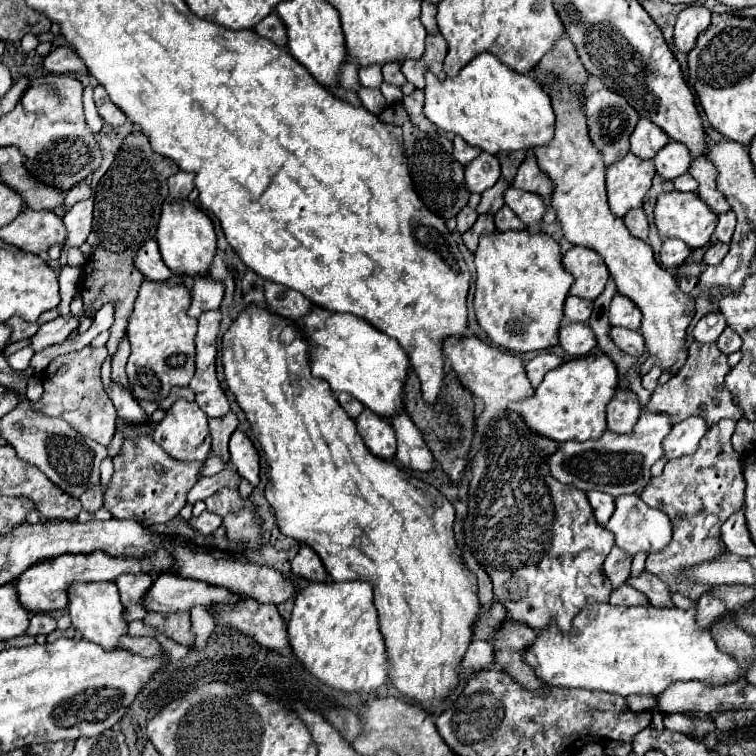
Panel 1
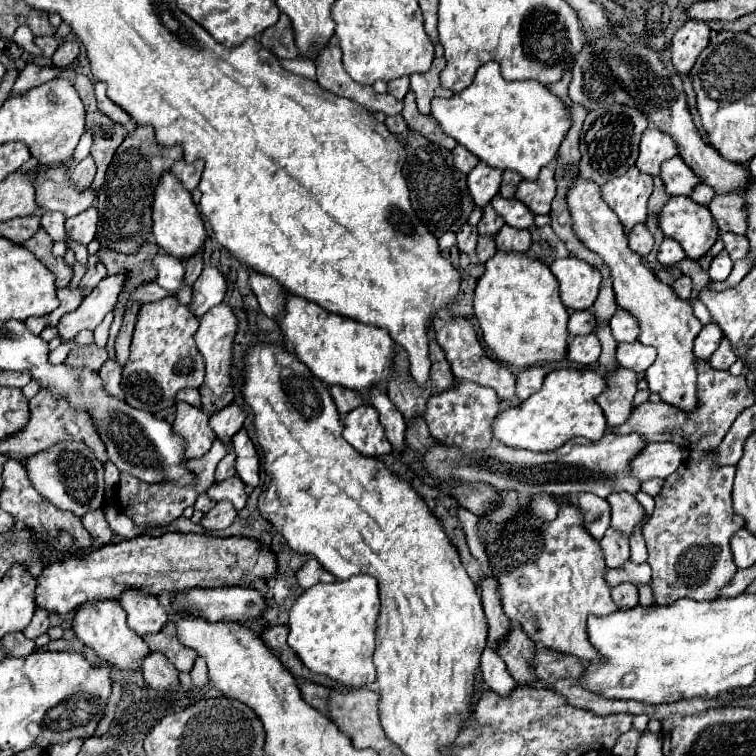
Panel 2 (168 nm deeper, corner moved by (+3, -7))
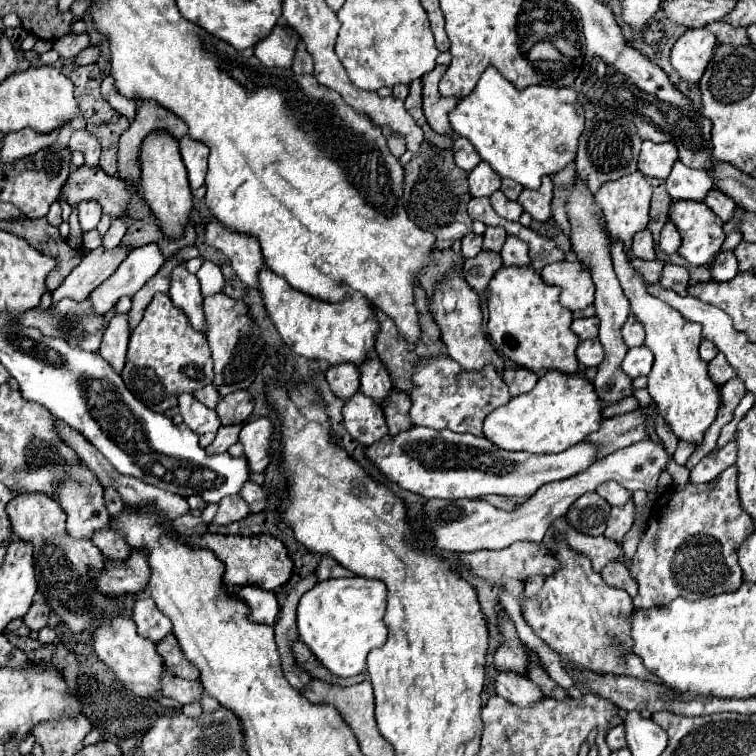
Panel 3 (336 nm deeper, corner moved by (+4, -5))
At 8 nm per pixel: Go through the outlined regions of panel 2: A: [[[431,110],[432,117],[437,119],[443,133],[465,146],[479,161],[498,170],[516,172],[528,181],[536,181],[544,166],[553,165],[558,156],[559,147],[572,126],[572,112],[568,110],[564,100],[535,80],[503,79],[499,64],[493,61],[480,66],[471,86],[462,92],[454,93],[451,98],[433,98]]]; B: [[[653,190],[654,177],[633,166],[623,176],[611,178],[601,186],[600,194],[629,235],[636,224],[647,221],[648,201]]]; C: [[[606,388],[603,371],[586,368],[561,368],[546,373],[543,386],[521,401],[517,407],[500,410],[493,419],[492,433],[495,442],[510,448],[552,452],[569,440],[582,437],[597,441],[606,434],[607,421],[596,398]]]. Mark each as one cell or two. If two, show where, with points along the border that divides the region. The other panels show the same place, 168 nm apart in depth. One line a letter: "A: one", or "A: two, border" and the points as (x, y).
A: one
B: one
C: one

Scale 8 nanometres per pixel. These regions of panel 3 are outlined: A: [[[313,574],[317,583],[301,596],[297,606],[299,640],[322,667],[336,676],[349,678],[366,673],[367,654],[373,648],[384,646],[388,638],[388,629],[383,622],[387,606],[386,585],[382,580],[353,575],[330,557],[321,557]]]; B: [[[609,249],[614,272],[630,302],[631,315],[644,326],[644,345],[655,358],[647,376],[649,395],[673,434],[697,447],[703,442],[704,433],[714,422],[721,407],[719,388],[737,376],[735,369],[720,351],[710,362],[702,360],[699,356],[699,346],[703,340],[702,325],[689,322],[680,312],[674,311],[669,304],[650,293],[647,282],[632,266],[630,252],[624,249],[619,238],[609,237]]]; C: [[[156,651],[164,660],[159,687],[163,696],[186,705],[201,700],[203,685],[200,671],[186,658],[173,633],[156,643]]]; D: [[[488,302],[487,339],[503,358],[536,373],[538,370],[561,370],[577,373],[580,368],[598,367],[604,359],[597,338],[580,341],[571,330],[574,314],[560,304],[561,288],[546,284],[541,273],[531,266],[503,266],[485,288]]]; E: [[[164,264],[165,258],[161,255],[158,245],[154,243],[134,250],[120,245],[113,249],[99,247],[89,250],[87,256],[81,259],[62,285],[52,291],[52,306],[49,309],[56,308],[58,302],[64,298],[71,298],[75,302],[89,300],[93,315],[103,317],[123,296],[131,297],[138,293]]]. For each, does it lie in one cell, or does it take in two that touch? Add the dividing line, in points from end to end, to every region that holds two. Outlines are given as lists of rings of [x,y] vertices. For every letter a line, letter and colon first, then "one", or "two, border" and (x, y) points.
A: two, border (352, 575), (334, 578), (317, 581)
B: two, border (707, 363), (707, 373), (718, 388)
C: two, border (165, 666), (172, 673), (180, 677), (199, 680)
D: two, border (581, 341), (574, 350), (577, 362), (581, 366)
E: two, border (130, 250), (115, 270), (88, 294), (87, 299)

